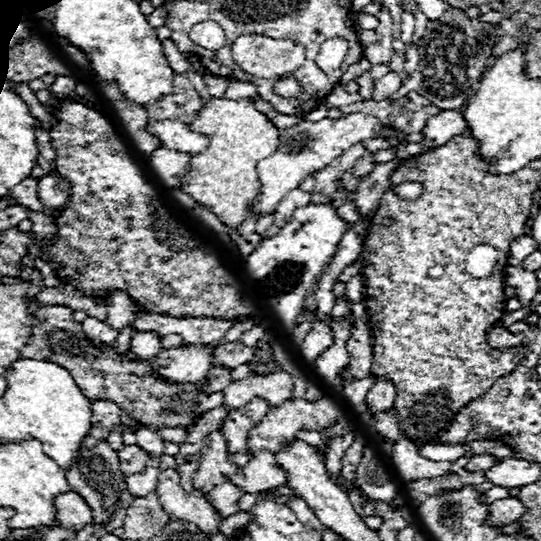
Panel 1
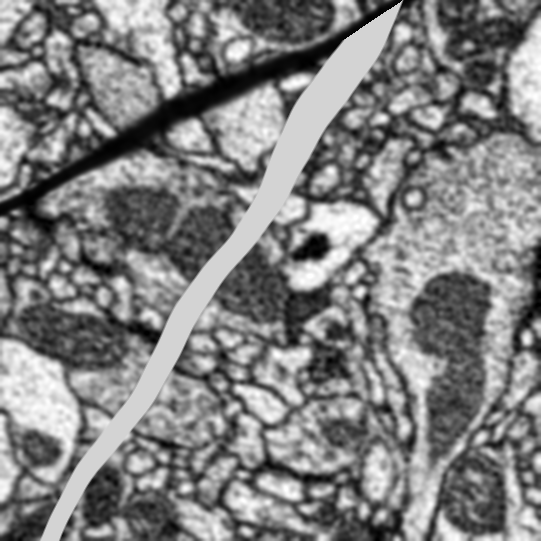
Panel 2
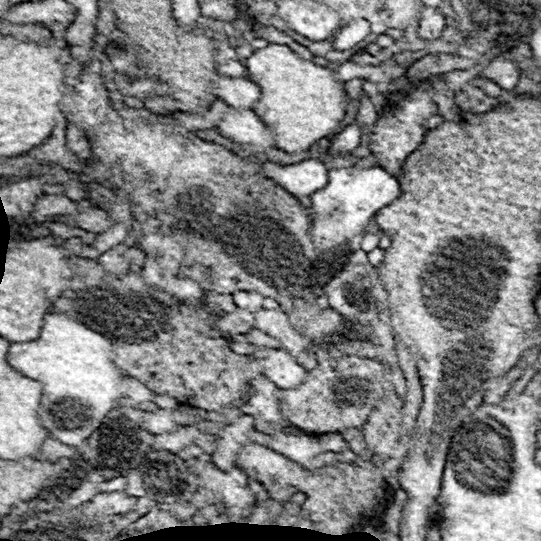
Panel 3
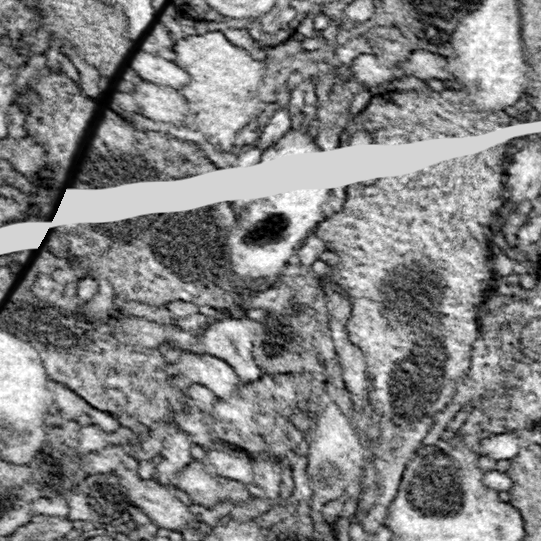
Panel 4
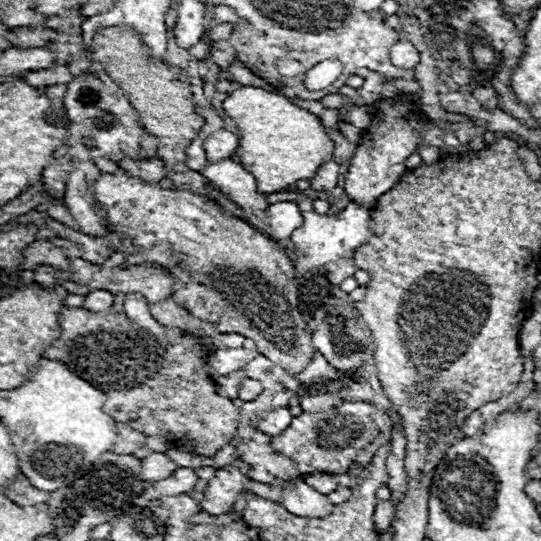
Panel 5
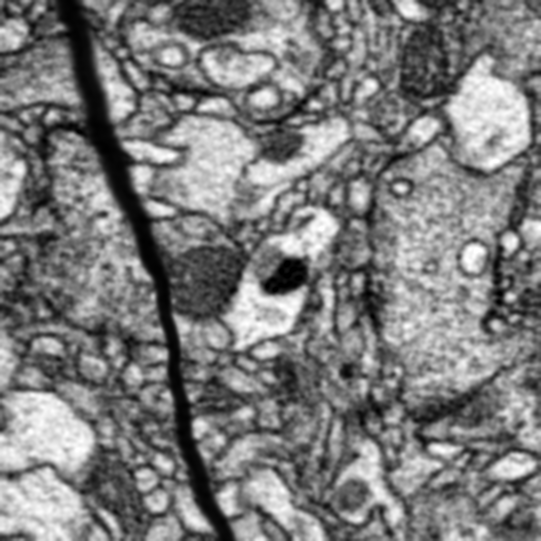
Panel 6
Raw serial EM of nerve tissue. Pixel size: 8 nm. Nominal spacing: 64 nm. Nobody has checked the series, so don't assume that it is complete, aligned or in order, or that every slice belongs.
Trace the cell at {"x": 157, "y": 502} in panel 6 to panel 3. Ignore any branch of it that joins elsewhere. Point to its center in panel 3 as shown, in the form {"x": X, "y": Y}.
{"x": 183, "y": 436}

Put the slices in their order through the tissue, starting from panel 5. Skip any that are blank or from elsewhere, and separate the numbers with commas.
5, 3, 2, 4, 1, 6

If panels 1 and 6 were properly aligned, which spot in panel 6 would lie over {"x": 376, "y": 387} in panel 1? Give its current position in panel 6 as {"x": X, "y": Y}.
{"x": 381, "y": 382}

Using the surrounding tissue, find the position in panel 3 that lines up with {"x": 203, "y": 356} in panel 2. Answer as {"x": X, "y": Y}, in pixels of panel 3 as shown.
{"x": 220, "y": 319}

